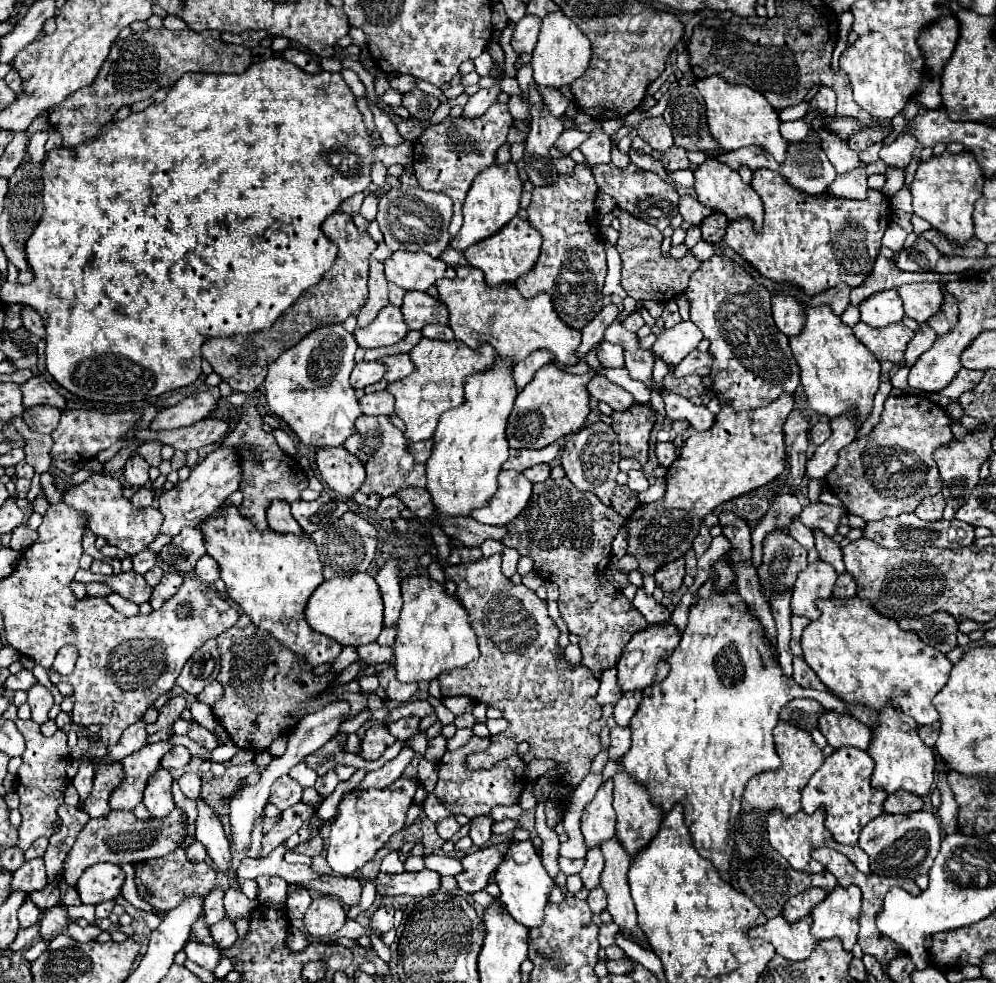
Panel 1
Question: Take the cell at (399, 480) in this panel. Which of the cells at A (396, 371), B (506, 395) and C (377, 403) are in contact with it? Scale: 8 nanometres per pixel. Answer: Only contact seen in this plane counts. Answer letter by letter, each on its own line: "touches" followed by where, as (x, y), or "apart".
A: apart
B: touches (425, 463)
C: touches (376, 415)

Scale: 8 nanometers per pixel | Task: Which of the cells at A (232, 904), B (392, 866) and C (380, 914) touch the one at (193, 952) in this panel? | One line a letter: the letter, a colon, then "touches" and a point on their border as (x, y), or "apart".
A: apart
B: apart
C: apart

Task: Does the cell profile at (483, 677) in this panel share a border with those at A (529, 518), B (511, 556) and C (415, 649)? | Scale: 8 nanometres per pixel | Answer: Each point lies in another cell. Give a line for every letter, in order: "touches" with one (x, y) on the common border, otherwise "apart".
A: touches (587, 667)
B: touches (501, 569)
C: touches (475, 636)

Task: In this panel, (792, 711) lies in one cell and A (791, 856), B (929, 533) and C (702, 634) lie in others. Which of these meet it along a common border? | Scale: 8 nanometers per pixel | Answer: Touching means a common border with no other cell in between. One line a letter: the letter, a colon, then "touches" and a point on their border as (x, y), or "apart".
A: apart
B: apart
C: touches (800, 697)

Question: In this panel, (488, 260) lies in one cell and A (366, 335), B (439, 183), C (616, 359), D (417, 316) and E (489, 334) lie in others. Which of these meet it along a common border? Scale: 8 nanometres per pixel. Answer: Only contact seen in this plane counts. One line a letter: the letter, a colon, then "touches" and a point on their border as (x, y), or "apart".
A: apart
B: apart
C: apart
D: apart
E: touches (485, 279)

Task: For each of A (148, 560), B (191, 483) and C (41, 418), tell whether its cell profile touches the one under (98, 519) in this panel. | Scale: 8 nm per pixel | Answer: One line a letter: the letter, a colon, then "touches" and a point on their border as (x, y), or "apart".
A: touches (139, 552)
B: touches (162, 519)
C: apart

